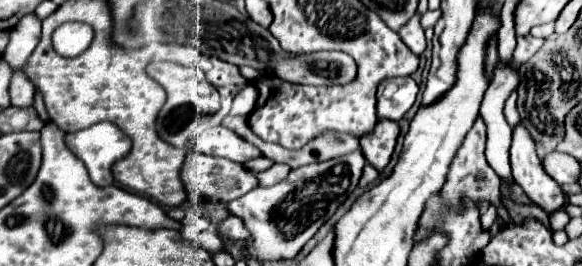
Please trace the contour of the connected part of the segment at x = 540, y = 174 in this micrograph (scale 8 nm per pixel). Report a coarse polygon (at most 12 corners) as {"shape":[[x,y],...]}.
{"shape":[[513,128],[515,182],[547,214],[563,206],[563,190],[545,172],[535,140]]}

